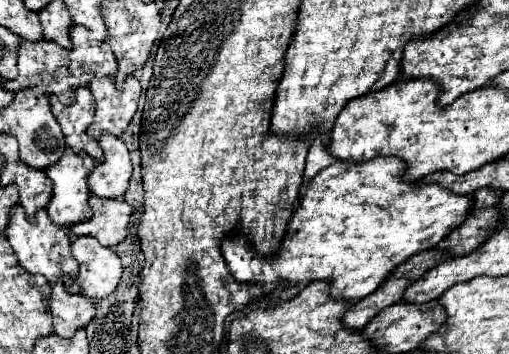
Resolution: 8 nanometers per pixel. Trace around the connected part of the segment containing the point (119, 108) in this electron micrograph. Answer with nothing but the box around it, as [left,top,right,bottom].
[87,76,141,140]

